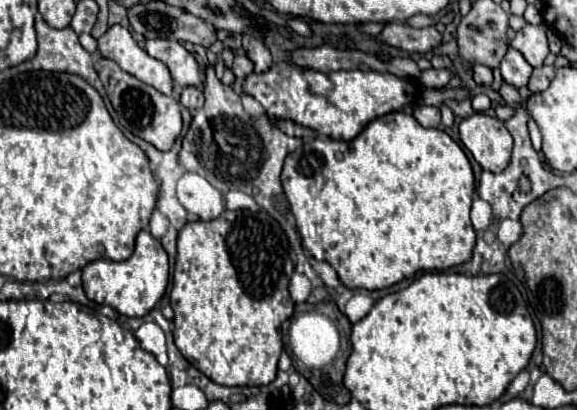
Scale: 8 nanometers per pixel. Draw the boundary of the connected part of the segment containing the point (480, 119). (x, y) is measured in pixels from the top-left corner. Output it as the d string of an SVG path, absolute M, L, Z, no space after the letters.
M482 112L472 114L460 122L460 140L484 170L502 172L510 162L512 136L498 118Z

